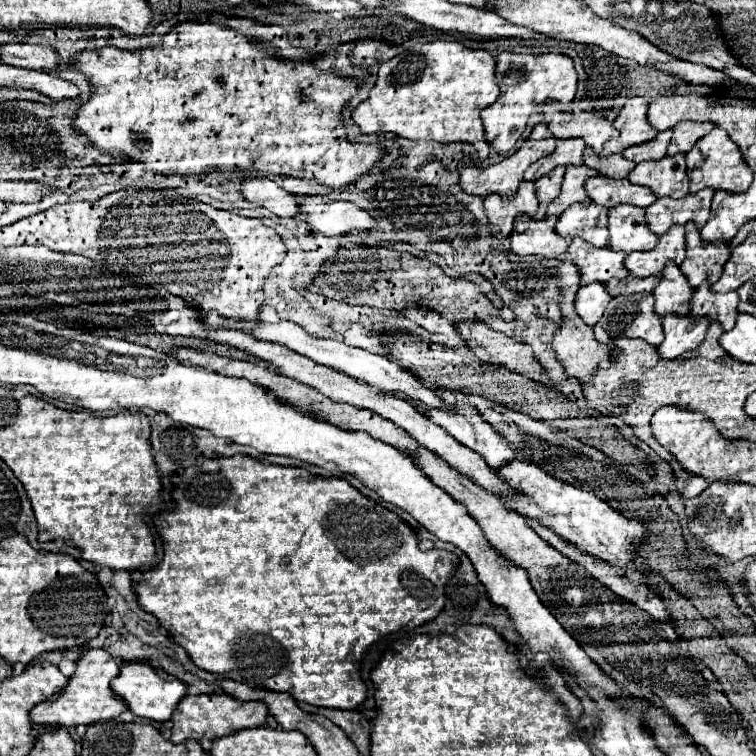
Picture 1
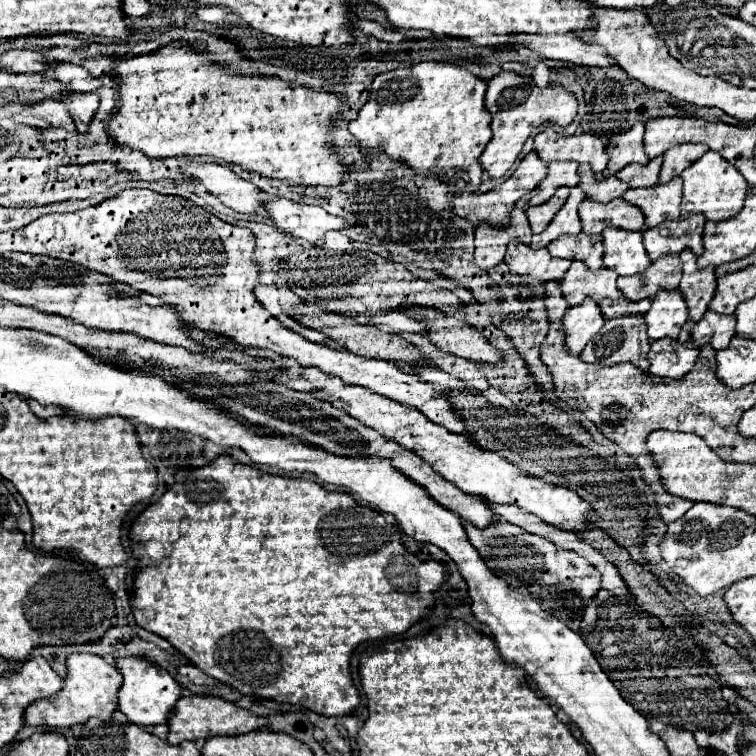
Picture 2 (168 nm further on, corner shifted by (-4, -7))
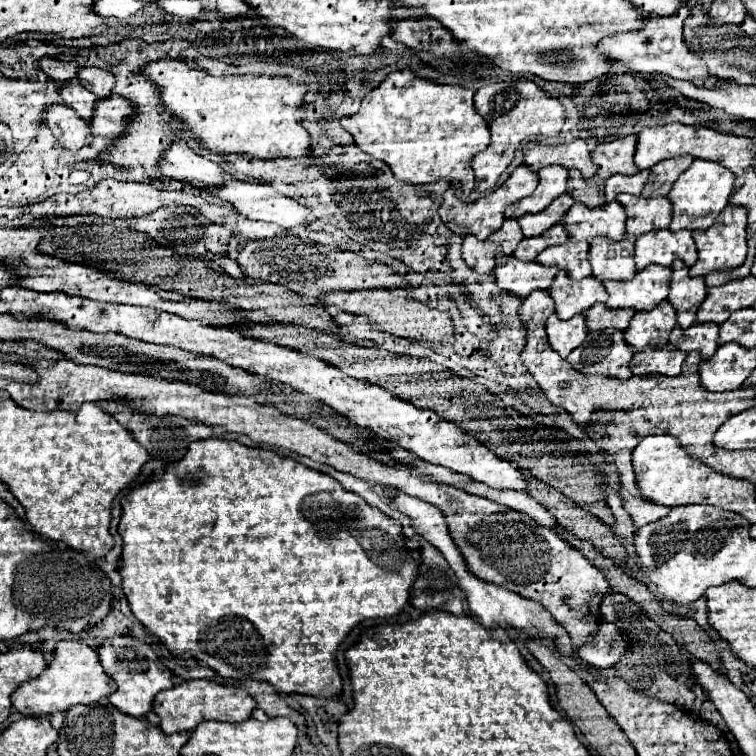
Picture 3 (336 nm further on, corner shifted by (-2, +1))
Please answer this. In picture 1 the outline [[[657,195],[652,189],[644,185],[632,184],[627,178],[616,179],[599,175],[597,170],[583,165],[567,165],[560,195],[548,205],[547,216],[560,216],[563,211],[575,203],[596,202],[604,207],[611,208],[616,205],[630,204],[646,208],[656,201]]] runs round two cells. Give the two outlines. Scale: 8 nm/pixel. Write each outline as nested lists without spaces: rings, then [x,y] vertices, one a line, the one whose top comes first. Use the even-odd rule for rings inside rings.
[[[567,165],[560,195],[548,205],[547,216],[560,216],[575,203],[591,202],[585,181],[597,175],[597,170],[583,165]]]
[[[598,173],[585,181],[585,189],[591,202],[599,203],[607,208],[621,204],[646,208],[657,198],[656,193],[644,185],[632,184],[627,178],[616,179]]]

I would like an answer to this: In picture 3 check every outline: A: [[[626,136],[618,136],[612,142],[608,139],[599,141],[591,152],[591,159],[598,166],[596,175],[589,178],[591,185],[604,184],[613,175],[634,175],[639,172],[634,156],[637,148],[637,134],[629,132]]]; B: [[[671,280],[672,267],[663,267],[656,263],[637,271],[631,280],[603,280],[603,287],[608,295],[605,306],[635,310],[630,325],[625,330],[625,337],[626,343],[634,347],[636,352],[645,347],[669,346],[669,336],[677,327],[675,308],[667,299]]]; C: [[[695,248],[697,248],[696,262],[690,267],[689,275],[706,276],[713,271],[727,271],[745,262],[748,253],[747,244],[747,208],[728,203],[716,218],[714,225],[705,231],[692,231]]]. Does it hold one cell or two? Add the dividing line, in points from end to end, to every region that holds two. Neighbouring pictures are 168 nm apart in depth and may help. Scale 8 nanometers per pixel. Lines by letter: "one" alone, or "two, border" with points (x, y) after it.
A: one
B: two, border (667, 299), (662, 300), (648, 310), (635, 311)
C: one

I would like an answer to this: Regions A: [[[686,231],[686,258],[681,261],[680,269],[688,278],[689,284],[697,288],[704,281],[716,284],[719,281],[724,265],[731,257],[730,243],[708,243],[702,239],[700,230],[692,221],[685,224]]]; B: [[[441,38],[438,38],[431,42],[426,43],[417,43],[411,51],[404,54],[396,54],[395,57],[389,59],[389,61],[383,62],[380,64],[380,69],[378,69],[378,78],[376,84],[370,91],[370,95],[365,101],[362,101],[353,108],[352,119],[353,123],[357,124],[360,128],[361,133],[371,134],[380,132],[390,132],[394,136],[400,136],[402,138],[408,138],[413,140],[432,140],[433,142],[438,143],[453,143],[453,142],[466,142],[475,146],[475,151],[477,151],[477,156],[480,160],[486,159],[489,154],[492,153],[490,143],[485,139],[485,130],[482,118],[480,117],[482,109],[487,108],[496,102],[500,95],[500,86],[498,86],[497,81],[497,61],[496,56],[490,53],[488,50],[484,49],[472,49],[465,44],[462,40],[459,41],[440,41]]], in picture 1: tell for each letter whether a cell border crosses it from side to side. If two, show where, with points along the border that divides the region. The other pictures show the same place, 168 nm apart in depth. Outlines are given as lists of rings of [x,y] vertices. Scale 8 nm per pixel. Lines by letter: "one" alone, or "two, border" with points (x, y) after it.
A: one
B: one

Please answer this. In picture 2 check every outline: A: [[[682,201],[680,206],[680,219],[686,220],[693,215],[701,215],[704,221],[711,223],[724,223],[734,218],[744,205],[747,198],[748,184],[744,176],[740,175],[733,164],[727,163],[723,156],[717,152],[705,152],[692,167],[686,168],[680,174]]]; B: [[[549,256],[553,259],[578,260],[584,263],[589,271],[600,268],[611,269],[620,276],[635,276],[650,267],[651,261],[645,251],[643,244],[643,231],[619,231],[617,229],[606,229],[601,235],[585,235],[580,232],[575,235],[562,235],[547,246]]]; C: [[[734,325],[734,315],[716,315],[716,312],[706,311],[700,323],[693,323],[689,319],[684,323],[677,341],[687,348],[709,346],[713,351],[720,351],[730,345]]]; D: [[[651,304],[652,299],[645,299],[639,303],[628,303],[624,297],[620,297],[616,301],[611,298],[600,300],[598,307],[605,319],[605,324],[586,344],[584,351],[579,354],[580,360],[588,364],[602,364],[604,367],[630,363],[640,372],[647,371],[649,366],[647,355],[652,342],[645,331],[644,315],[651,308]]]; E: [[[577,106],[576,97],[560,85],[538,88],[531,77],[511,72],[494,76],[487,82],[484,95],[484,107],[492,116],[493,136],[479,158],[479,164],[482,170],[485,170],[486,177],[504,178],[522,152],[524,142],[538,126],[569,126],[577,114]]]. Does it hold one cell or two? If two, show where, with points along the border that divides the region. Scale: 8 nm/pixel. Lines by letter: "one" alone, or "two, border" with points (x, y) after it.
A: one
B: two, border (601, 235), (600, 240), (603, 244), (603, 250), (600, 253), (600, 258), (603, 266)
C: one
D: two, border (643, 315), (624, 315), (605, 320)
E: one

